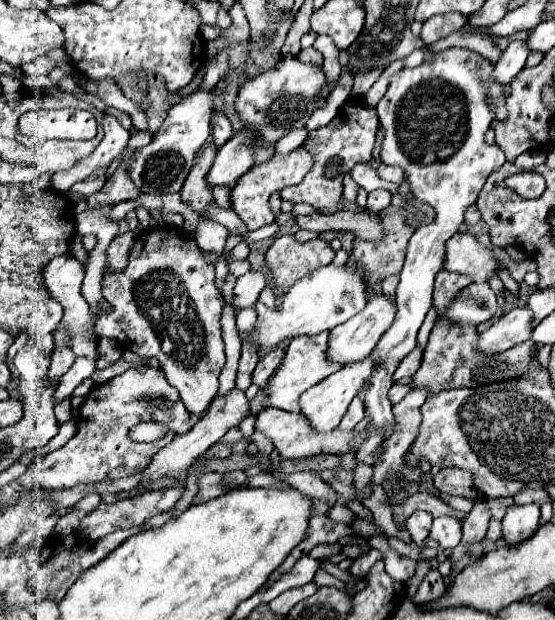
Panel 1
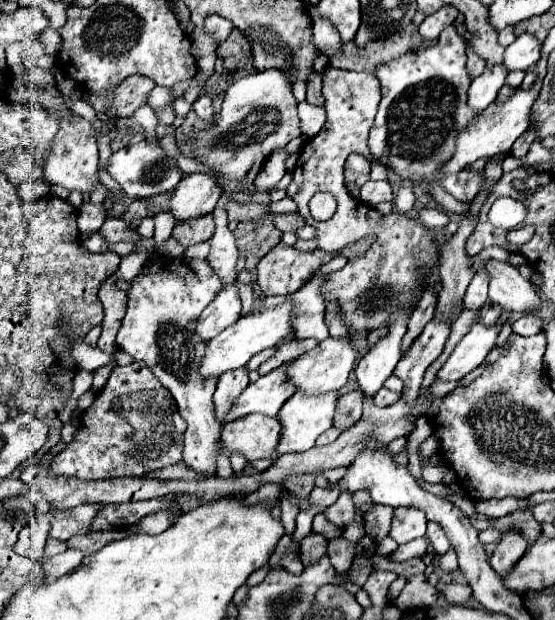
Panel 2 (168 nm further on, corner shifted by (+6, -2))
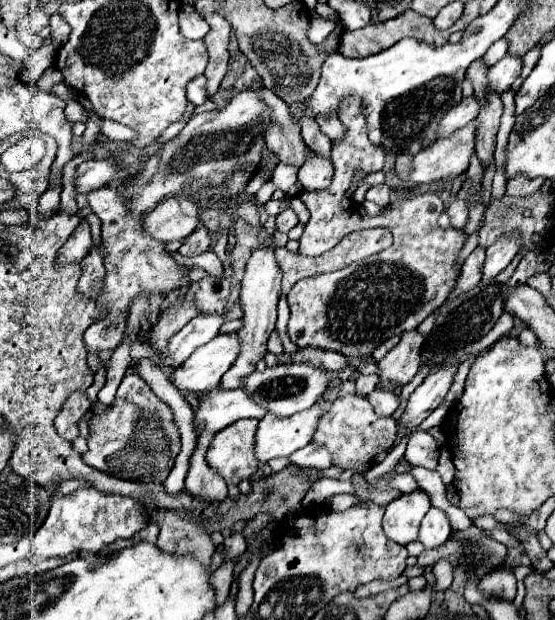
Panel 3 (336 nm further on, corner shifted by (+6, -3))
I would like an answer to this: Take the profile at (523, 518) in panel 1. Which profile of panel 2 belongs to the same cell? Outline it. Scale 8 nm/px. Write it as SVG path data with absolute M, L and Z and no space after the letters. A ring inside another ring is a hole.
M515 530L505 532L501 542L499 542L499 546L497 546L497 550L495 550L495 554L489 560L491 568L499 576L509 574L509 570L513 570L513 566L525 554L525 550L527 550L527 542L519 532L515 532Z

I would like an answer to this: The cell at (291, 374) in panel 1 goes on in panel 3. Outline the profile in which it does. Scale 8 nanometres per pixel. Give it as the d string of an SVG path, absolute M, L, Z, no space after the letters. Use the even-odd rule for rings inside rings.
M217 387L199 397L199 409L195 413L195 421L205 431L217 433L239 419L247 417L263 419L263 415L265 407L257 405L245 391L241 389L223 391Z

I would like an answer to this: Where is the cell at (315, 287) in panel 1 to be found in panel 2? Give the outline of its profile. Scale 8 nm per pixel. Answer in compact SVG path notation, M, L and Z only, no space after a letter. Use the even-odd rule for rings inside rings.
M287 298L281 306L277 308L271 308L271 310L265 310L261 314L247 314L247 316L241 316L233 326L229 326L227 330L223 330L221 334L217 334L213 340L207 342L207 348L205 348L205 356L199 364L199 374L201 378L217 378L221 376L223 372L229 372L229 370L237 370L241 366L245 366L251 356L255 356L257 352L261 352L263 348L269 348L269 346L277 346L281 344L291 332L293 332L293 316L291 316L291 308L293 308L293 302L291 298Z

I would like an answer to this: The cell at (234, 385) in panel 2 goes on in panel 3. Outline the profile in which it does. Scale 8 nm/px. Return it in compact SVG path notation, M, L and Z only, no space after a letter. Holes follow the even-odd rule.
M271 247L257 249L245 267L243 289L241 289L241 307L243 307L243 319L245 319L245 325L237 333L241 335L241 343L243 343L241 355L237 357L233 367L223 375L219 387L239 389L243 381L247 379L247 375L255 371L255 363L267 353L267 339L269 339L269 333L275 329L275 321L277 321L277 301L279 301L277 291L279 289L281 289L281 269L275 261L273 249Z

